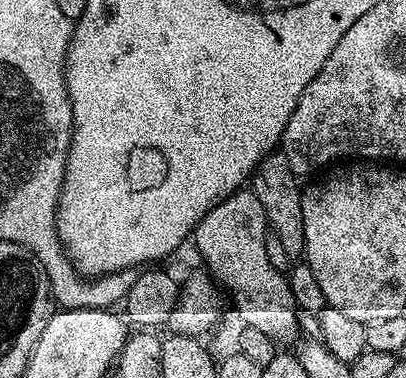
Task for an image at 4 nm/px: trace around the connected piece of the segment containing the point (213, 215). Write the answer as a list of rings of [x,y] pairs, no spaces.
[[[241,189],[214,205],[214,209],[202,217],[194,232],[194,243],[196,239],[196,251],[209,267],[205,268],[232,290],[232,299],[240,314],[239,322],[266,333],[266,337],[273,339],[277,345],[284,345],[287,339],[295,340],[301,334],[300,315],[285,272],[270,265],[266,254],[269,232],[270,224],[266,209],[262,209],[262,201],[258,201],[252,190]]]

